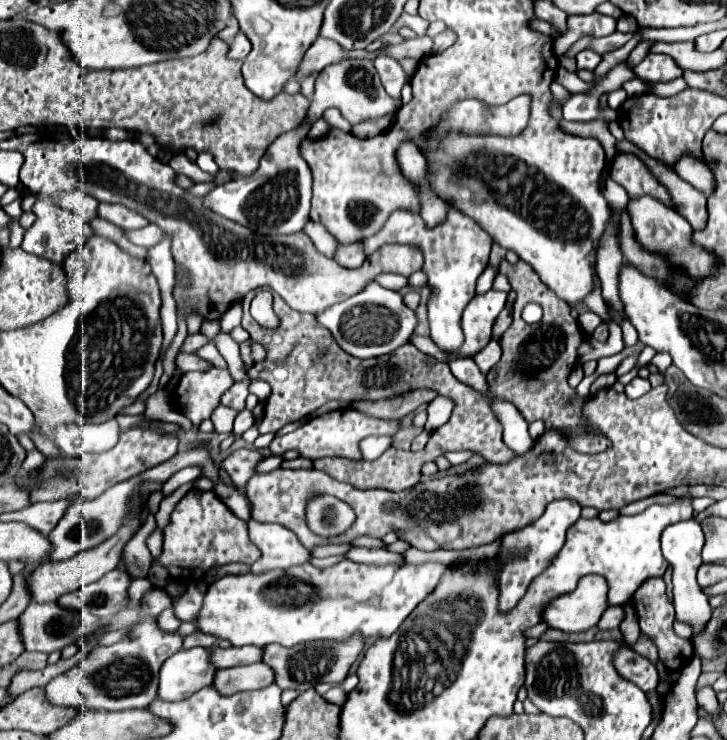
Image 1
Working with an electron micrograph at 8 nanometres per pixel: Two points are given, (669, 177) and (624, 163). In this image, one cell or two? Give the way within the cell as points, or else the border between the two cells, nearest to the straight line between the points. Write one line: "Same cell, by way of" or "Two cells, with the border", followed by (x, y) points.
Two cells, with the border (618, 153), (631, 153), (638, 156), (647, 165), (651, 174), (667, 189), (673, 206)

